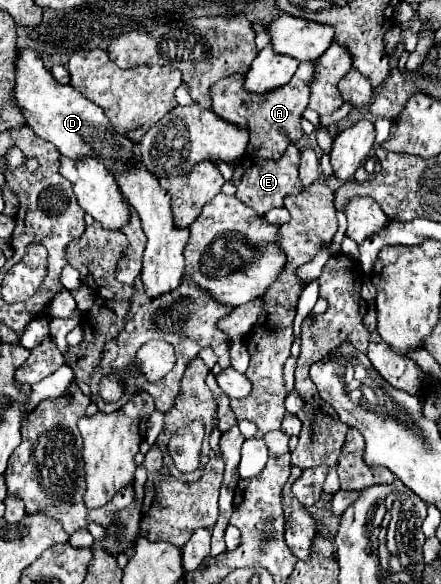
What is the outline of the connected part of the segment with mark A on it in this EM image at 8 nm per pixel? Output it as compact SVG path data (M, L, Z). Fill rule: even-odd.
M301 62L295 76L291 78L291 82L287 82L285 86L261 96L261 94L249 94L243 90L243 76L233 74L227 76L225 80L219 80L217 84L213 84L211 90L211 110L235 124L249 130L249 146L247 146L247 154L253 158L265 158L265 160L277 160L281 158L281 154L285 152L289 142L299 142L303 132L301 132L301 114L309 104L309 84L313 80L313 62Z

